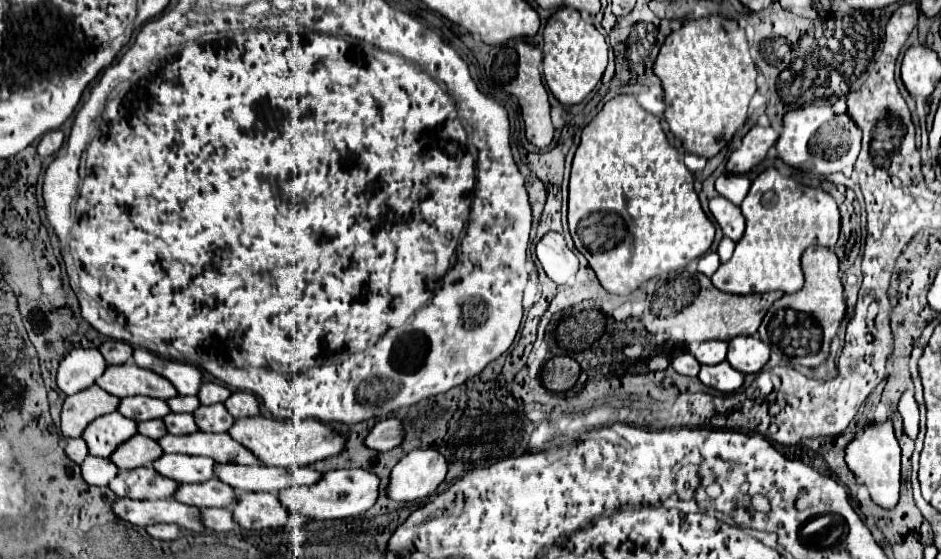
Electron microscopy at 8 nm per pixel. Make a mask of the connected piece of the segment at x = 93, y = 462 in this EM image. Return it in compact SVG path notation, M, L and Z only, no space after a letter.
M87 456L87 460L81 464L81 474L87 484L107 486L119 474L119 468L107 458Z

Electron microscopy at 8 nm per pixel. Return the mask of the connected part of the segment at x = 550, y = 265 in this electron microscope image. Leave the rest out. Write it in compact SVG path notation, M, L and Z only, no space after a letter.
M553 230L547 232L537 242L537 258L543 270L547 272L547 276L557 284L565 284L579 268L579 266L573 266L573 264L579 264L579 258L567 248L563 234Z

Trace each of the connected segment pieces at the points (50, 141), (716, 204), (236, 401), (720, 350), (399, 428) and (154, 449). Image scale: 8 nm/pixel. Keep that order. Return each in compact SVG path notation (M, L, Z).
M51 130L41 138L41 142L37 146L37 152L39 152L41 158L51 156L61 148L61 144L63 144L63 132L61 130Z
M717 196L709 202L709 210L713 214L713 218L717 220L717 224L721 226L723 234L729 236L731 240L739 240L743 236L743 230L745 230L745 218L739 210L737 204L729 202L727 198L723 196Z
M233 392L225 400L225 408L235 416L235 418L249 418L249 416L259 416L259 402L251 392Z
M721 340L701 342L695 352L695 358L701 364L719 364L725 360L725 356L727 356L727 342L721 342Z
M385 418L379 420L369 436L365 438L365 444L377 452L389 452L397 448L405 438L405 430L399 418Z
M135 434L131 440L121 444L111 460L121 470L133 470L139 466L151 466L159 456L163 456L163 448L159 448L157 440L151 440L143 434Z

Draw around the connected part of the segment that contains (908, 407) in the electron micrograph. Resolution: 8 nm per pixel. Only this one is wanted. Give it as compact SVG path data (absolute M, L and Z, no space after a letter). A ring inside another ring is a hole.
M911 388L903 392L903 396L899 400L899 412L903 416L905 432L915 440L917 432L919 432L919 406L915 402L915 396L913 396Z

